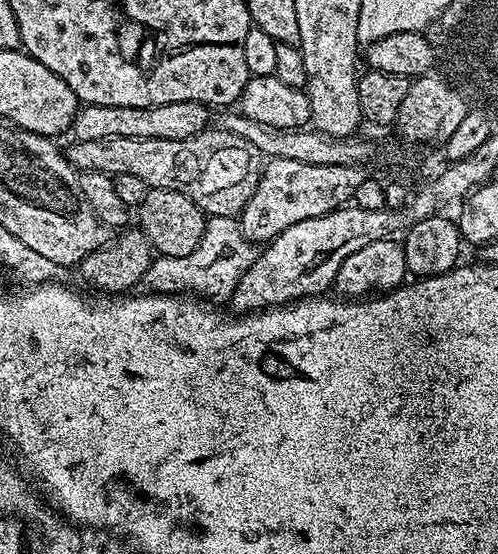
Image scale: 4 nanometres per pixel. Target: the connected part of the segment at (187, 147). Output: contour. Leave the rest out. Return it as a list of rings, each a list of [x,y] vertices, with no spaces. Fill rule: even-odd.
[[[207,128],[196,136],[188,136],[188,140],[156,140],[144,136],[108,136],[104,140],[74,140],[64,153],[71,166],[81,172],[104,172],[111,178],[116,176],[137,176],[144,180],[149,189],[168,188],[172,192],[180,192],[188,196],[188,200],[202,209],[203,214],[215,218],[228,216],[233,218],[241,215],[248,200],[252,200],[252,192],[260,184],[264,155],[256,144],[248,144],[240,136],[221,128]]]

